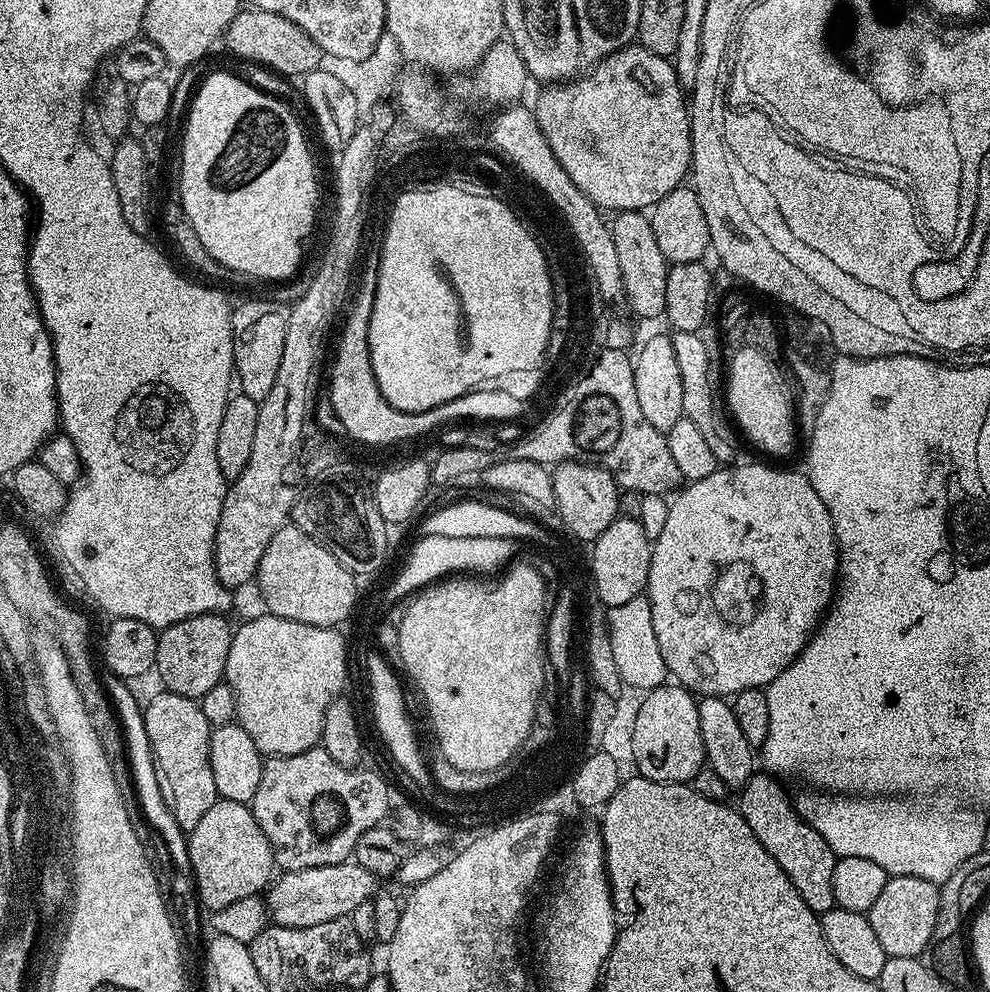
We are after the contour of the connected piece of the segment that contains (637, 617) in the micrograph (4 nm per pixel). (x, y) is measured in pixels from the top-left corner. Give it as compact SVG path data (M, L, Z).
M647 595L630 598L630 602L622 602L622 606L607 609L606 623L621 685L641 688L641 693L647 694L669 679L662 650L658 650L658 637L654 634L654 614L650 614Z

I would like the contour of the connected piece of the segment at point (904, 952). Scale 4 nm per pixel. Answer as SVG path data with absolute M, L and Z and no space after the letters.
M889 876L882 894L870 906L867 912L870 927L878 937L878 943L888 957L920 958L925 954L928 944L933 943L934 922L937 921L939 904L939 887L926 878L913 876Z

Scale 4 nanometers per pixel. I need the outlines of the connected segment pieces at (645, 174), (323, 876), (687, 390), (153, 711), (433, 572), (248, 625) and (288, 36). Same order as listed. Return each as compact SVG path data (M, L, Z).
M633 42L626 48L618 49L614 54L610 54L606 59L599 60L594 67L588 69L583 76L575 77L567 82L552 82L547 85L548 88L534 103L536 121L546 136L546 142L550 144L550 150L554 158L566 170L570 176L570 182L578 186L580 196L586 201L591 202L597 209L606 210L609 208L612 214L617 212L635 212L637 210L648 210L657 204L670 190L681 187L685 183L692 167L692 121L690 119L690 108L687 103L679 104L678 101L685 99L685 89L681 88L678 82L675 63L669 57L659 56L650 50L646 50L638 42Z
M359 862L314 866L297 872L284 872L281 877L266 892L268 914L271 923L278 928L309 928L318 926L318 922L351 917L358 906L369 903L378 891L378 877Z
M694 332L671 333L674 346L674 358L678 358L678 374L682 374L682 406L684 415L694 425L698 426L699 433L704 435L710 445L710 451L721 465L728 466L737 459L736 444L716 409L716 384L712 381L712 356L704 345L703 335Z
M161 690L153 700L145 703L143 712L162 798L166 800L166 804L174 814L174 819L181 830L187 834L194 830L194 826L198 826L198 822L205 816L206 810L210 810L210 806L214 806L218 799L214 786L214 774L210 771L210 734L213 727L206 722L206 714L202 714L197 701L167 690Z
M437 535L419 537L417 544L413 546L402 570L387 588L384 598L387 605L391 605L403 598L411 597L421 588L436 583L453 574L492 574L498 568L503 569L510 561L518 548L517 541L508 538L449 538Z
M263 614L257 620L248 620L232 634L230 654L226 658L224 680L234 690L236 720L254 738L261 756L293 756L320 744L322 718L332 700L341 695L344 683L349 683L350 644L344 641L339 627L323 628Z
M243 9L231 20L224 35L225 42L229 50L242 59L270 66L282 74L296 76L296 78L315 71L321 65L320 60L322 61L319 46L300 26L270 11Z

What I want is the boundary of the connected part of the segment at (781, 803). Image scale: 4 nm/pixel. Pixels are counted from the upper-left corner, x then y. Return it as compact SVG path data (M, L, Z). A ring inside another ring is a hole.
M764 770L753 774L746 786L739 789L739 814L746 818L746 826L754 830L754 838L758 838L762 846L766 846L770 858L774 858L774 862L782 866L786 878L790 878L794 890L798 890L802 902L806 902L806 906L810 906L810 910L817 914L828 912L836 907L832 879L838 858L832 853L830 846L826 846L822 834L818 834L818 830L811 828L800 817L793 797L784 793L779 782L781 783L775 775Z

